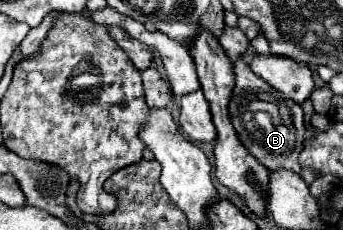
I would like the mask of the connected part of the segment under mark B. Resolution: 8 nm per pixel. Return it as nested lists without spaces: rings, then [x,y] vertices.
[[[243,60],[235,64],[235,90],[229,102],[229,114],[231,122],[245,144],[245,148],[269,170],[291,170],[299,172],[299,154],[303,146],[303,110],[299,104],[287,98],[275,88],[271,88],[263,78],[259,78]]]

